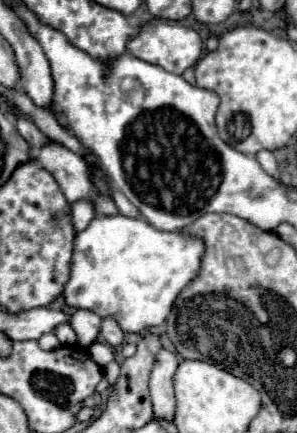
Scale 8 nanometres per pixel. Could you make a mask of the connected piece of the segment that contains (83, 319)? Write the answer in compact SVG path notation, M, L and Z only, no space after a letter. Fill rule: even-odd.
M75 310L73 312L71 328L77 330L79 344L85 346L85 348L89 348L97 340L97 336L99 336L101 316L97 316L93 310Z

